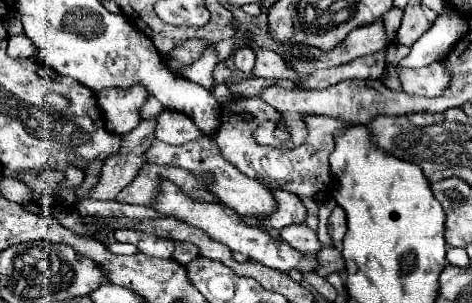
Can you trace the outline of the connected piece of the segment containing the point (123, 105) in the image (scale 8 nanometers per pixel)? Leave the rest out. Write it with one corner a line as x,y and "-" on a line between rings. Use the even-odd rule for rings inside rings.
139,83
131,87
101,89
97,93
97,103
105,115
105,125
111,133
117,135
125,135
139,125
139,111
147,99
149,91

